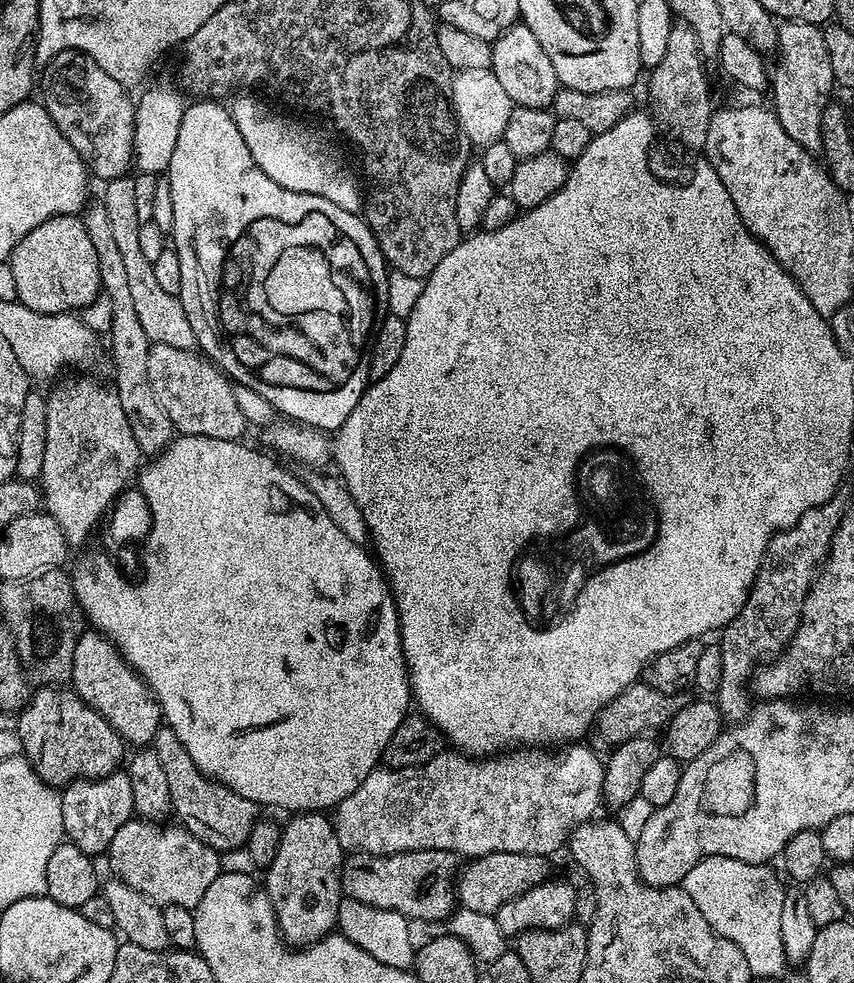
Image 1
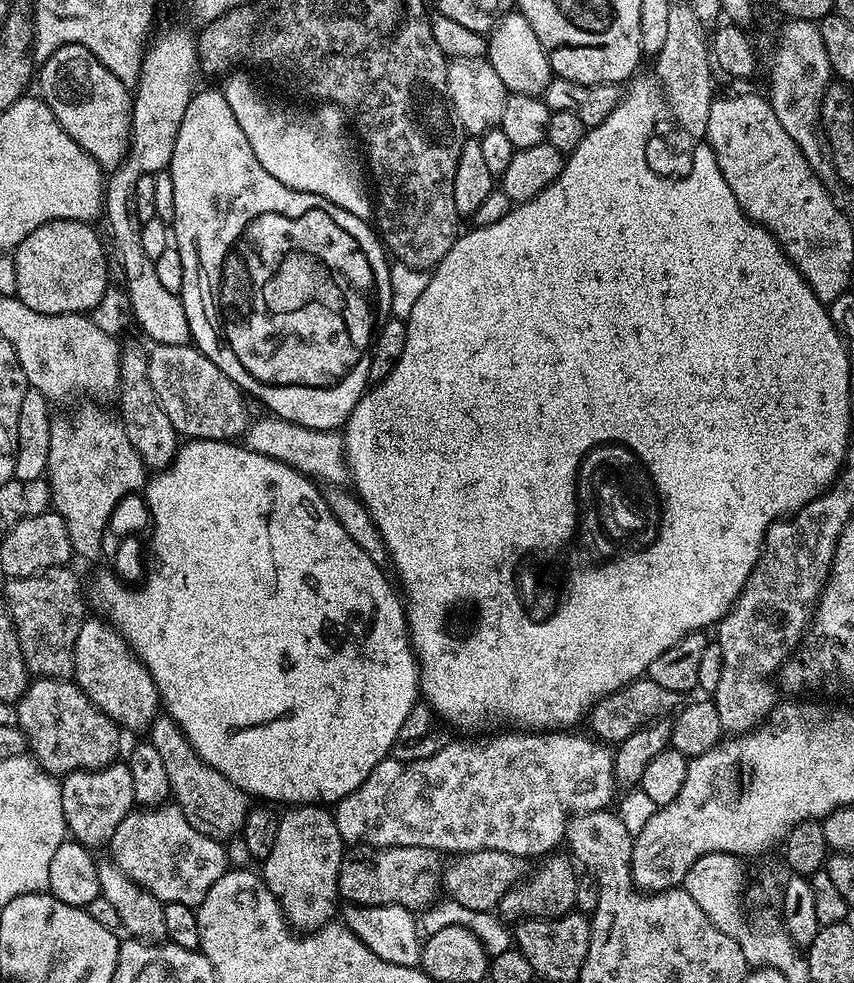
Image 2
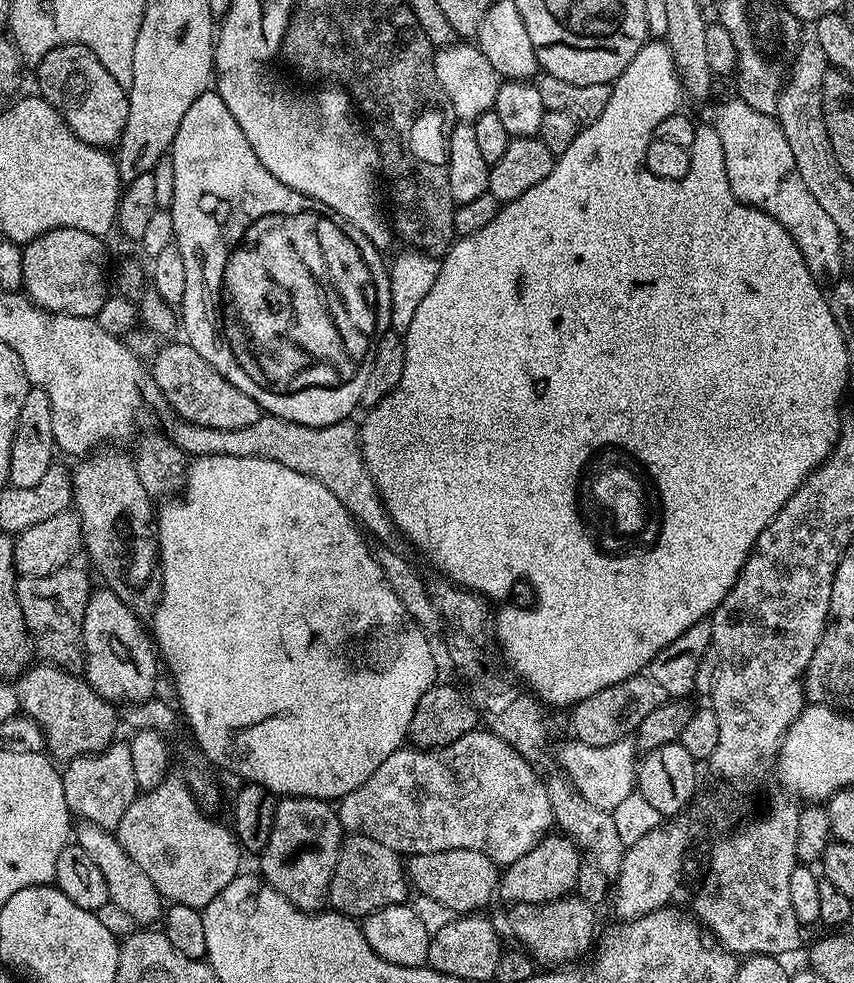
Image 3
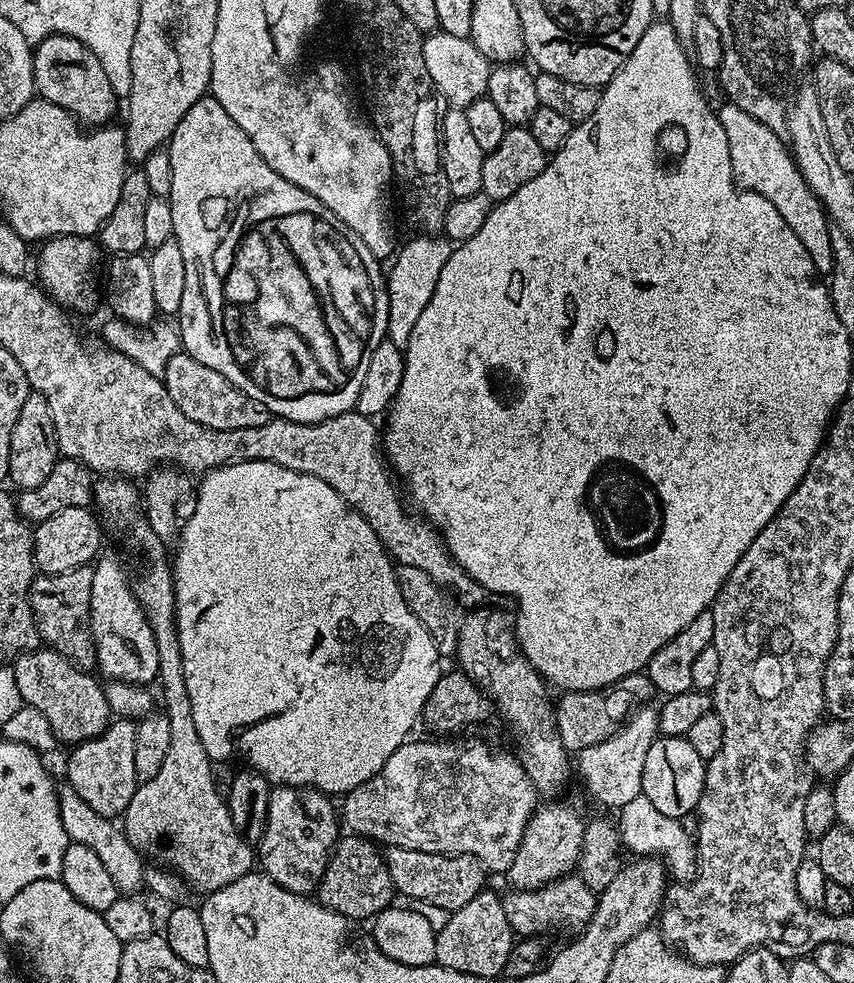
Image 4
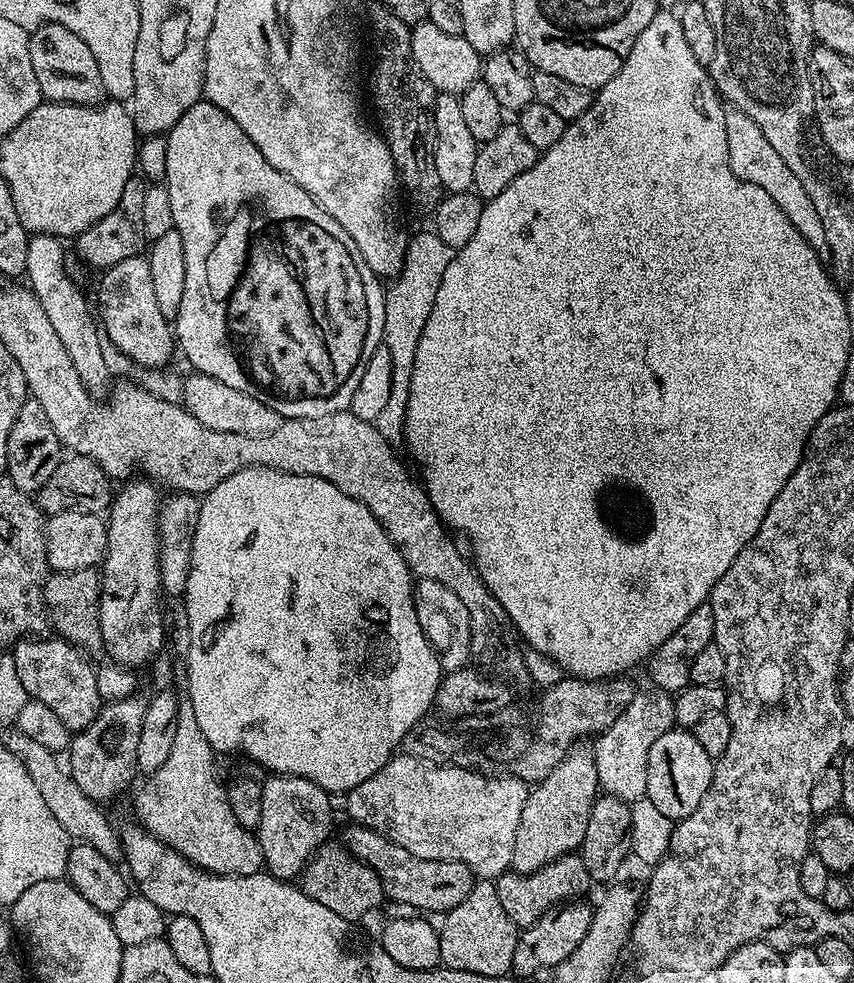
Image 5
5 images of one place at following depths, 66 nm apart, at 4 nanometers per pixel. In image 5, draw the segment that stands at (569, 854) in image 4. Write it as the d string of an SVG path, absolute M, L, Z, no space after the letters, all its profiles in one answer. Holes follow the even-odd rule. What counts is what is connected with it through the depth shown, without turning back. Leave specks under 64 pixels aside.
M584 747L569 748L547 778L529 791L526 806L522 806L522 818L518 821L518 834L514 834L511 871L530 874L542 870L542 866L575 853L582 838L586 838L586 822L590 822L590 810L600 783L596 753L591 747Z

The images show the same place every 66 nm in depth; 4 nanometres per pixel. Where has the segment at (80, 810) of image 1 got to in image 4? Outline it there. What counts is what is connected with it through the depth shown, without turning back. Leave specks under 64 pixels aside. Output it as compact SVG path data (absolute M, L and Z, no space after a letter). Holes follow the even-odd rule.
M116 718L106 731L75 745L68 756L66 783L73 788L98 814L113 818L123 817L130 798L136 793L137 778L134 770L134 738L136 724L128 718Z

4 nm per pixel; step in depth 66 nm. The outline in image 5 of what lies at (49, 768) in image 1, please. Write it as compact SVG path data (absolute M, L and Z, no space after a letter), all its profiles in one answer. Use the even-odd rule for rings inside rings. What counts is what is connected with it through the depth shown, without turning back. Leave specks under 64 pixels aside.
M32 639L17 640L10 652L26 694L31 699L50 706L50 710L54 710L58 719L67 726L69 733L86 730L102 707L93 661L79 652L69 640Z

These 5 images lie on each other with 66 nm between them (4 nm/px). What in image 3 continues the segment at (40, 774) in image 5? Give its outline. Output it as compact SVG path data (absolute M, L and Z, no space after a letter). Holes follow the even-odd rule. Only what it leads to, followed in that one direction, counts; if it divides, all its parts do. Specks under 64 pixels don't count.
M80 822L74 828L74 843L82 846L82 850L86 850L90 858L94 858L98 870L102 870L102 878L106 878L106 890L111 904L130 914L137 926L152 926L155 925L152 924L155 920L157 923L161 919L166 904L160 891L156 889L154 882L150 882L150 877L142 868L130 858L130 854L126 854L126 850L118 842L115 831Z

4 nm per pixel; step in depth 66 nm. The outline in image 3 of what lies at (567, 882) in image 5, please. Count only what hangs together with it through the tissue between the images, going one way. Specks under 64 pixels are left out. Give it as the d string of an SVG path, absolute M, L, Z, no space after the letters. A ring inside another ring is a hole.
M575 894L545 904L514 904L507 911L508 928L512 931L513 938L520 943L517 945L540 966L571 965L568 964L571 960L578 959L586 948L593 947L598 936L597 909Z

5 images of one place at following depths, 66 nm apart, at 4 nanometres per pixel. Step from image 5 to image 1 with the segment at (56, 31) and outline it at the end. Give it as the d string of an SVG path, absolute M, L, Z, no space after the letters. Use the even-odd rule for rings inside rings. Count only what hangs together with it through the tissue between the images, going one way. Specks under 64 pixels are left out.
M74 48L62 50L51 62L43 65L38 88L39 91L40 88L44 91L42 103L50 114L50 118L54 118L54 122L58 126L58 130L62 130L66 142L70 142L70 146L74 146L74 150L78 150L78 154L88 165L89 173L95 179L97 176L100 182L107 182L129 175L128 167L131 169L134 164L132 151L134 150L134 122L136 121L134 100L133 97L128 97L131 96L129 89L114 82L114 78L110 78L110 74L106 74L106 70L102 70L102 66L98 66L98 62L94 62L94 58L90 58L84 52Z

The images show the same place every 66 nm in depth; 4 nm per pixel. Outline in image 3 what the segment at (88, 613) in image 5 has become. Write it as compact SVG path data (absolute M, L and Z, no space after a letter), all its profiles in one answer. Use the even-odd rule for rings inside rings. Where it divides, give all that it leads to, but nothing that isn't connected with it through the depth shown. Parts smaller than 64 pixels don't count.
M76 567L60 568L45 576L20 576L16 593L35 655L45 664L80 674L84 671L82 618L86 618L90 585L87 574Z

